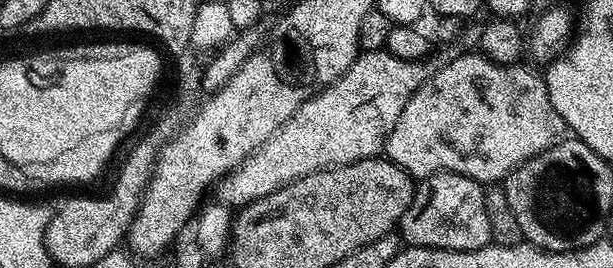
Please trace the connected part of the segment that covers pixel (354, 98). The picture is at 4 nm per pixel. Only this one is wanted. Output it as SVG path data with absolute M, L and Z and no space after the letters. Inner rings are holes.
M387 49L361 51L342 77L311 95L286 125L216 183L215 198L226 207L239 209L315 171L379 156L406 101L437 70L432 61L402 61Z

